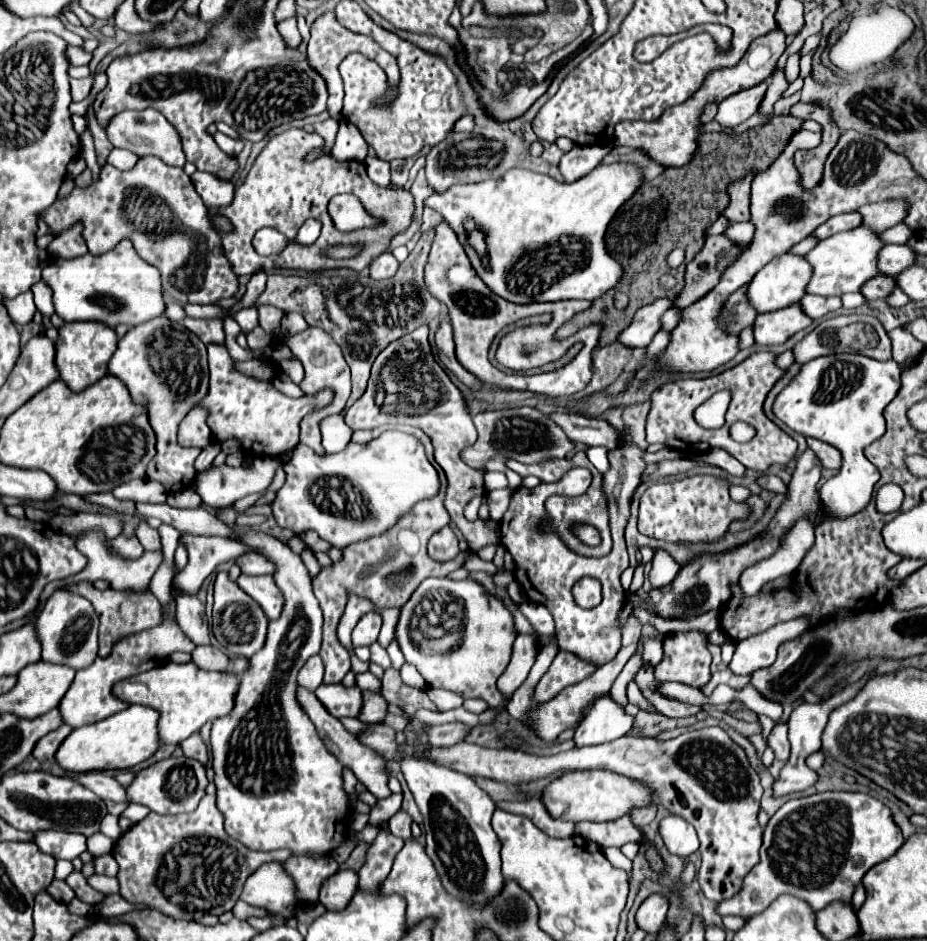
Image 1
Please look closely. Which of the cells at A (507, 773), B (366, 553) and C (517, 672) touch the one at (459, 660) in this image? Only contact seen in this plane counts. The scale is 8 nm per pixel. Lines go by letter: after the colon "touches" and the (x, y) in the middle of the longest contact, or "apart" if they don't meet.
A: touches (545, 755)
B: touches (420, 584)
C: touches (504, 670)

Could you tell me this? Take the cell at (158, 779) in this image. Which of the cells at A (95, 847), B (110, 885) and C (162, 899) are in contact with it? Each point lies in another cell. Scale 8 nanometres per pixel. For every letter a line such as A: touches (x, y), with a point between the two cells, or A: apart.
A: apart
B: apart
C: touches (179, 813)

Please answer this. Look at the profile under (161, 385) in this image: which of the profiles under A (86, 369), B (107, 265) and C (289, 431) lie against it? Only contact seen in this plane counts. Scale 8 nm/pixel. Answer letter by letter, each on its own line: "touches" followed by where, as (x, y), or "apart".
A: touches (112, 356)
B: touches (147, 321)
C: touches (207, 374)

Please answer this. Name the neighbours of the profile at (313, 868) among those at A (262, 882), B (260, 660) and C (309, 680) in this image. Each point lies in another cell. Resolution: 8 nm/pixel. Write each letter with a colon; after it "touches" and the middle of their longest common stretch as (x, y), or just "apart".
A: touches (292, 883)
B: touches (301, 855)
C: apart

